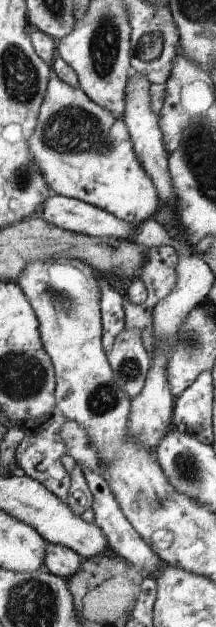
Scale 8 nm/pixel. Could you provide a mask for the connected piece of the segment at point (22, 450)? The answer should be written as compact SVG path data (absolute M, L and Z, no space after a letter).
M50 410L46 417L38 420L30 420L30 424L24 424L19 428L25 432L25 438L17 449L17 467L29 478L37 479L53 492L62 502L69 498L69 490L72 488L71 476L62 465L62 456L66 452L66 442L62 440L62 426L66 424L66 416L60 411Z

